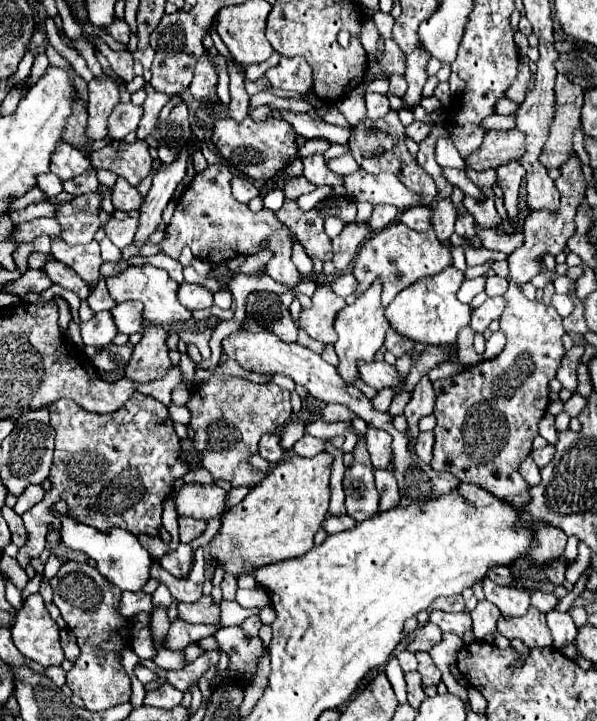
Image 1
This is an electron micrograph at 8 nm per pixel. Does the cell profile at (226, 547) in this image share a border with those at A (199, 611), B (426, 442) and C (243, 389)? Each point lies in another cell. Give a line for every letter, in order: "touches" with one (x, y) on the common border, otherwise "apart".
A: apart
B: apart
C: touches (259, 481)

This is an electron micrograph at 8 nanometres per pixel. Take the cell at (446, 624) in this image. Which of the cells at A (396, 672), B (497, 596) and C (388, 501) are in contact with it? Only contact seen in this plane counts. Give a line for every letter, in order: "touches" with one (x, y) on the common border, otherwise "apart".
A: apart
B: apart
C: apart

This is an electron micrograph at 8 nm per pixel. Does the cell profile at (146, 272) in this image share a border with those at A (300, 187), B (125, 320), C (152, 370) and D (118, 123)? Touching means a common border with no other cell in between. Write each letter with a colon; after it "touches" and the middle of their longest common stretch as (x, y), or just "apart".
A: apart
B: touches (141, 307)
C: touches (156, 323)
D: apart

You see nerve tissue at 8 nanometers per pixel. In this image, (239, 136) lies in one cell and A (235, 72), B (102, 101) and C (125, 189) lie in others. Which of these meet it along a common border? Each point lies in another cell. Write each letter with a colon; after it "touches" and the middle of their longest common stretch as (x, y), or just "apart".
A: touches (236, 120)
B: apart
C: apart

